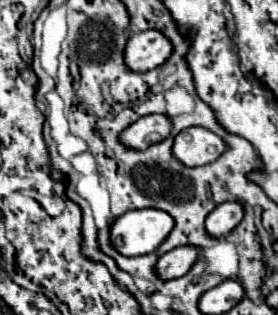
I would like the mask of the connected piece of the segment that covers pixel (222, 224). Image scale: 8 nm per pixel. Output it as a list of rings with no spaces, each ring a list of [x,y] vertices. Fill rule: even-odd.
[[[223,202],[215,206],[215,210],[207,216],[205,228],[211,236],[217,238],[229,234],[241,220],[243,220],[243,206],[239,206],[239,202]]]

